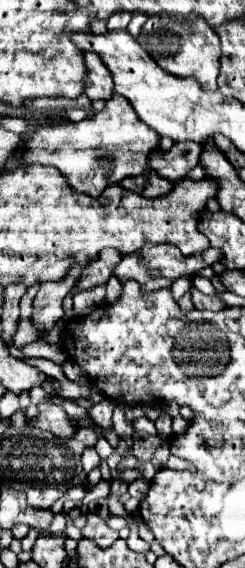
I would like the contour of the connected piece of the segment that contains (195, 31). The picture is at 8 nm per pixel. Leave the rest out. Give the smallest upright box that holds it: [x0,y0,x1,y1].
[137,16,221,92]

